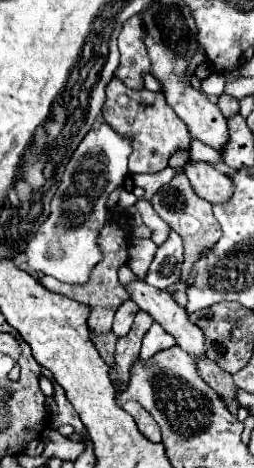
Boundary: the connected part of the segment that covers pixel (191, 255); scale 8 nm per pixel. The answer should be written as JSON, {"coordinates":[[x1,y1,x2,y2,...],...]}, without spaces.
{"coordinates":[[180,149,180,151,177,151,170,157,168,166,176,169,174,179,172,179,170,185,166,185,166,187,162,187,160,191,156,191,156,193,152,195,152,199,150,199,154,211,160,215,160,219,164,219,174,231,178,231,178,235,180,235,182,241,184,241,184,257,186,257,186,261,184,261,184,267,182,267,182,279,188,277,190,265,198,259,198,253,200,253,202,249,208,249,210,245,214,245,214,241,218,241,218,237,222,235,220,225,218,225,218,221,214,219,214,213,212,213,212,203,202,201,202,197,198,197,198,195,194,193,194,189,192,189,188,177,186,177,184,171,180,171,178,167,180,164,187,162,189,158,190,149]]}

